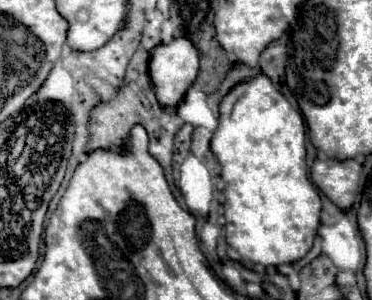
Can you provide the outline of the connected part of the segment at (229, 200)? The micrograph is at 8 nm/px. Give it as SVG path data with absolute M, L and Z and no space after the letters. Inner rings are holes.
M258 75L254 81L236 85L220 103L220 125L210 141L210 149L222 167L224 187L224 217L226 217L226 241L238 251L242 259L260 265L282 265L302 259L320 227L320 195L308 179L306 167L306 127L302 115L278 93L266 75Z

